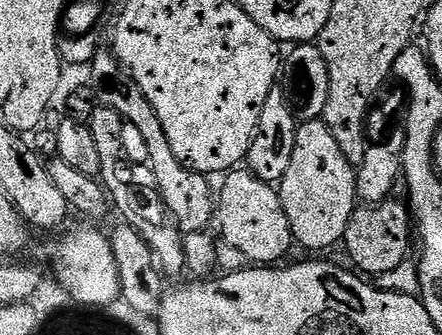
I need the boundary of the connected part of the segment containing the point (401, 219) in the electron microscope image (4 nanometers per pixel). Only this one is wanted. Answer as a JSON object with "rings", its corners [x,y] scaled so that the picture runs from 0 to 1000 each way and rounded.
{"rings":[[[878,594],[855,612],[803,621],[774,719],[805,791],[801,797],[826,824],[853,827],[921,776],[928,707],[932,719],[932,642],[925,621],[912,603],[905,609]]]}

